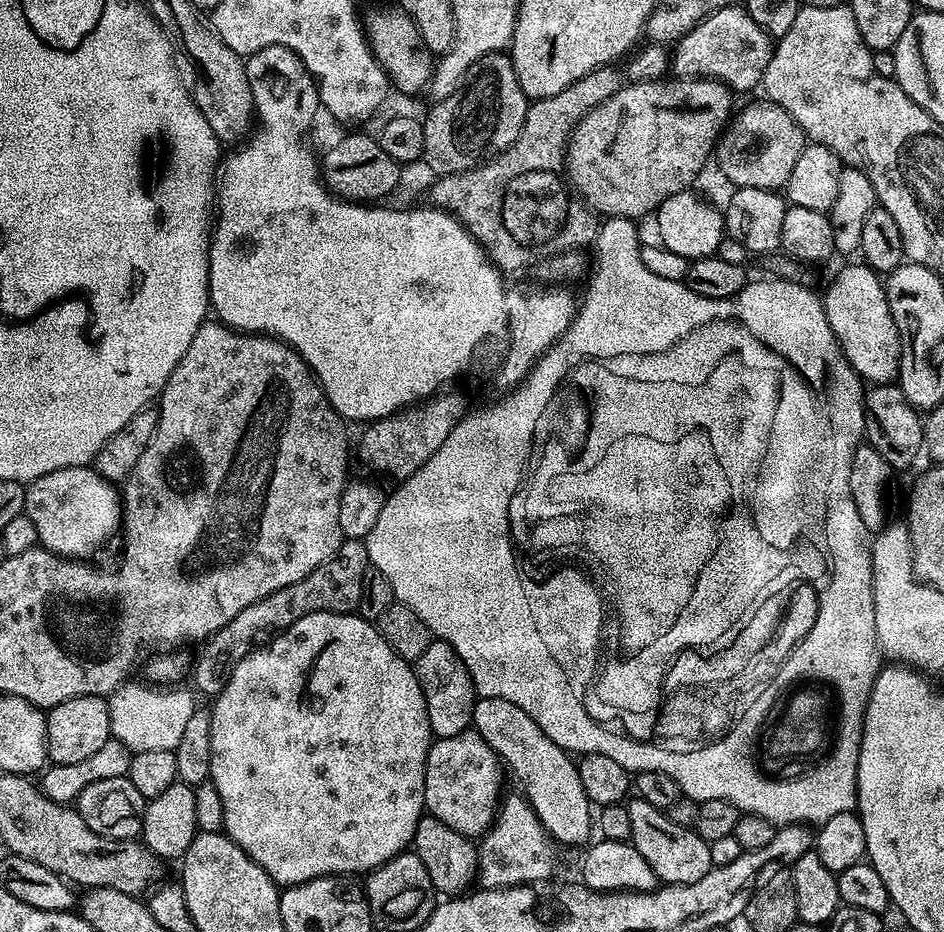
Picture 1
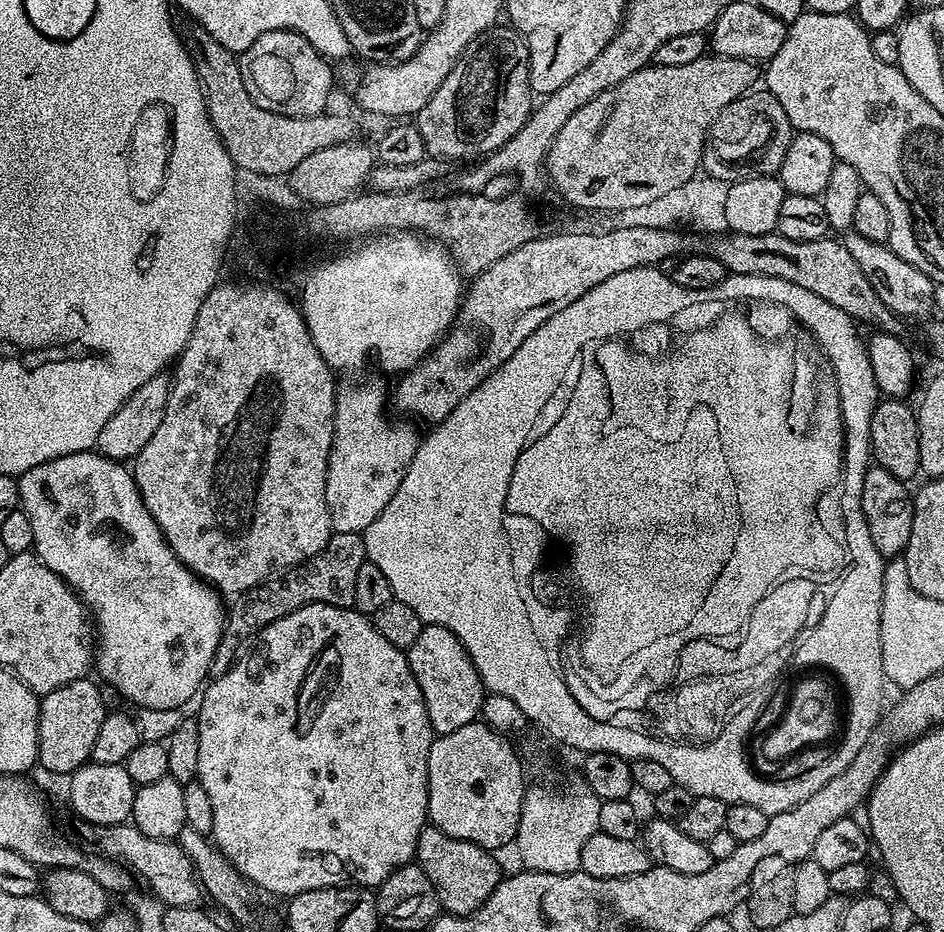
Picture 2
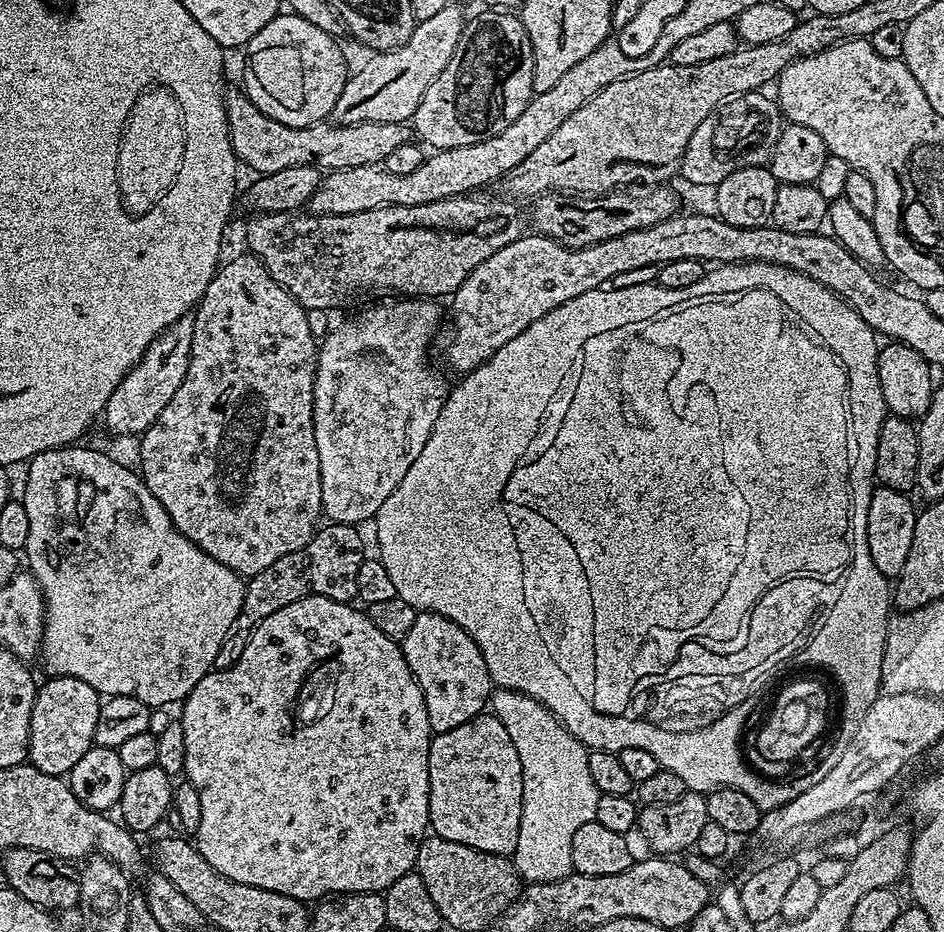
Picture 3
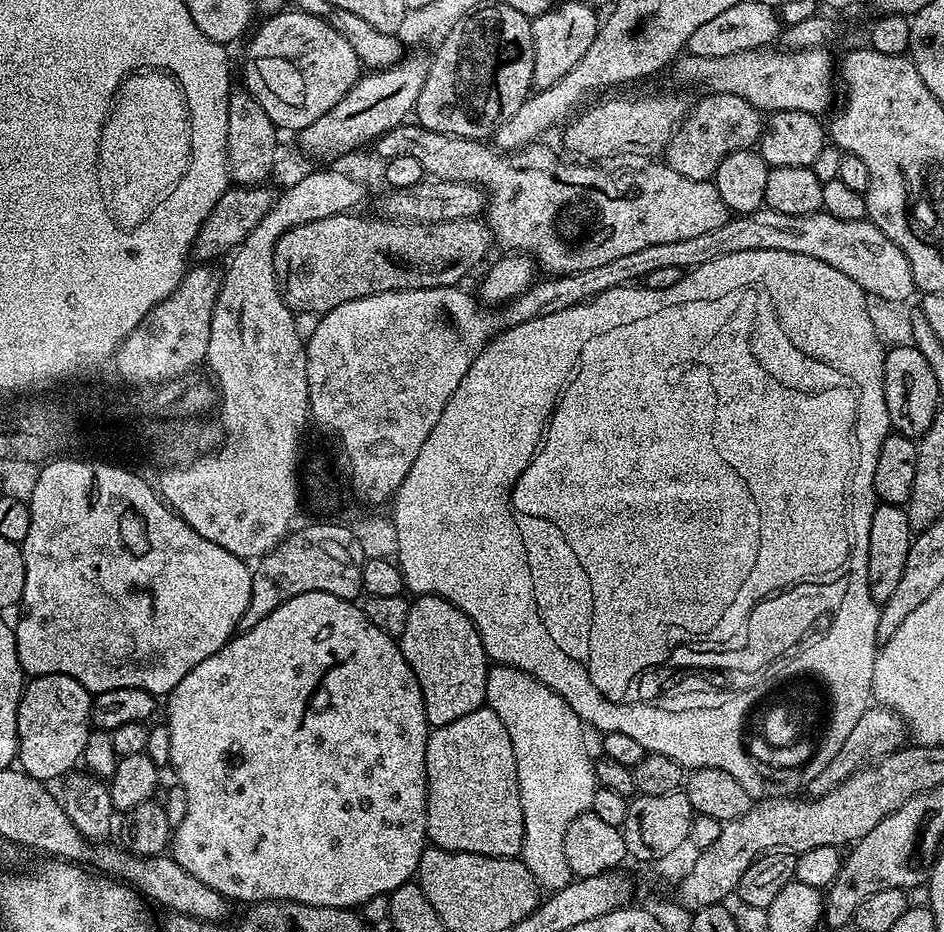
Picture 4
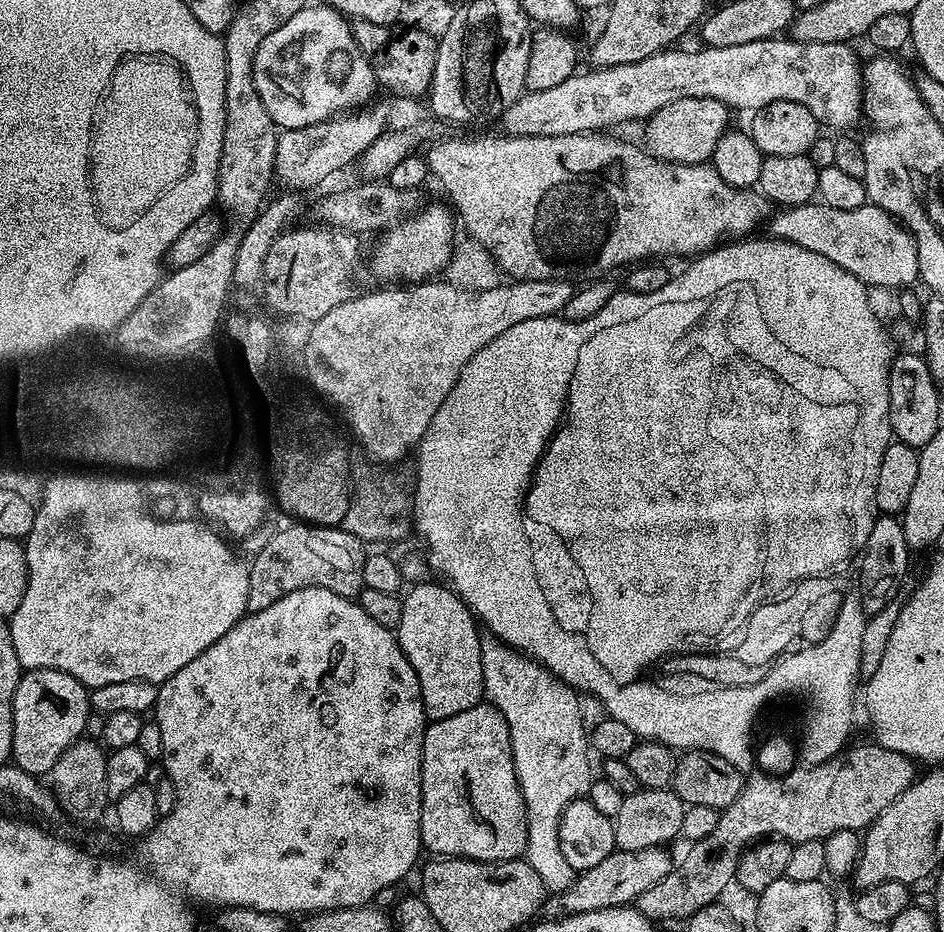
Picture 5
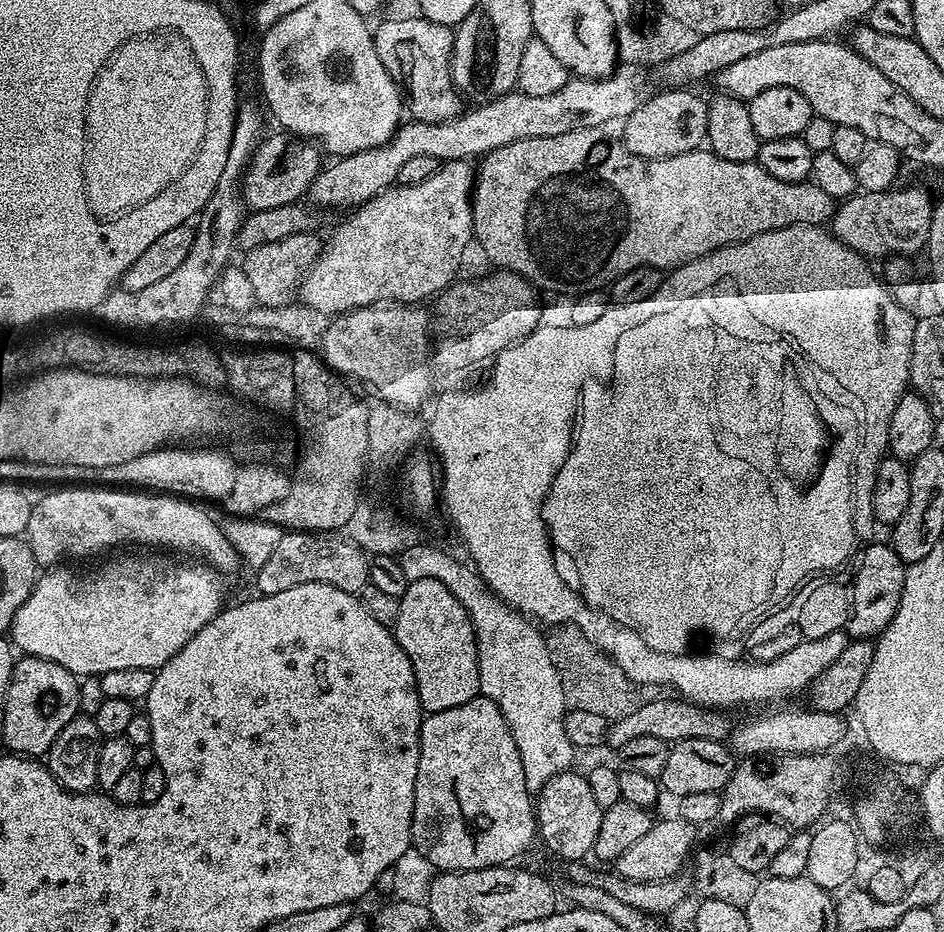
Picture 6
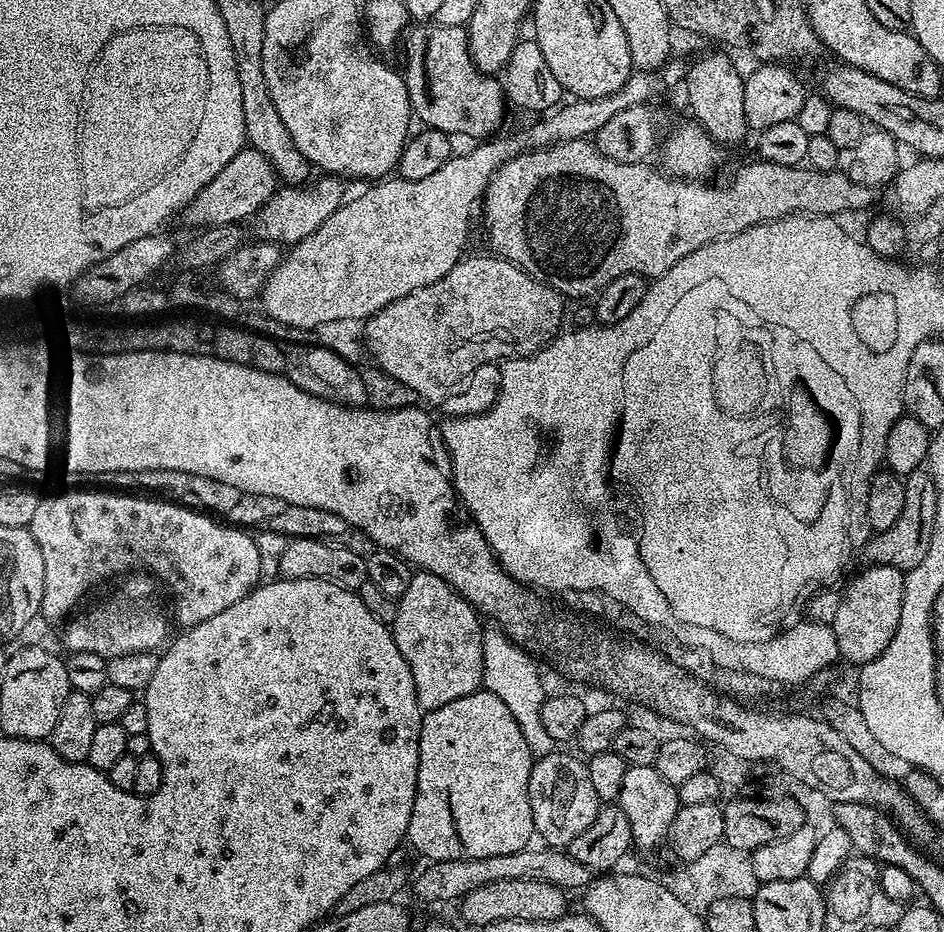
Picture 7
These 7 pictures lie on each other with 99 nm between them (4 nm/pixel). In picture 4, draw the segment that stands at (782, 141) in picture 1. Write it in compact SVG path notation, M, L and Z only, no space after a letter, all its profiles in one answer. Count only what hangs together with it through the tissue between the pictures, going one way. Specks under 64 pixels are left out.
M729 92L704 94L697 104L689 107L688 115L668 141L666 163L678 170L682 178L712 180L718 170L718 162L740 148L752 148L759 141L764 126L760 109L746 102L746 98L738 98Z

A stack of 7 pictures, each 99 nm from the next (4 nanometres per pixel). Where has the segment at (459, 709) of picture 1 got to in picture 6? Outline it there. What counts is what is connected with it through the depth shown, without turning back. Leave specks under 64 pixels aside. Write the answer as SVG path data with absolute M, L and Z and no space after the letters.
M434 578L411 581L406 594L399 597L394 635L412 663L421 709L425 713L450 710L479 696L476 635L462 602Z

